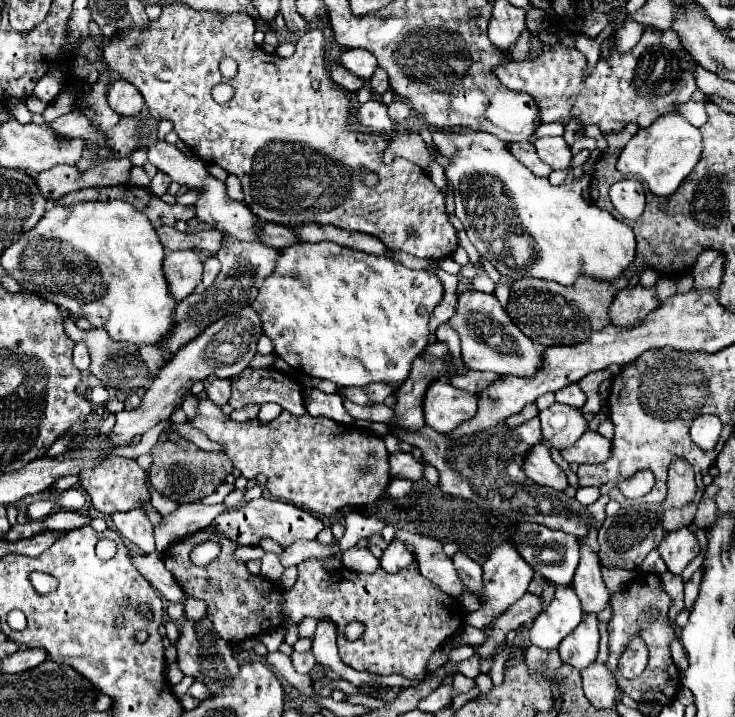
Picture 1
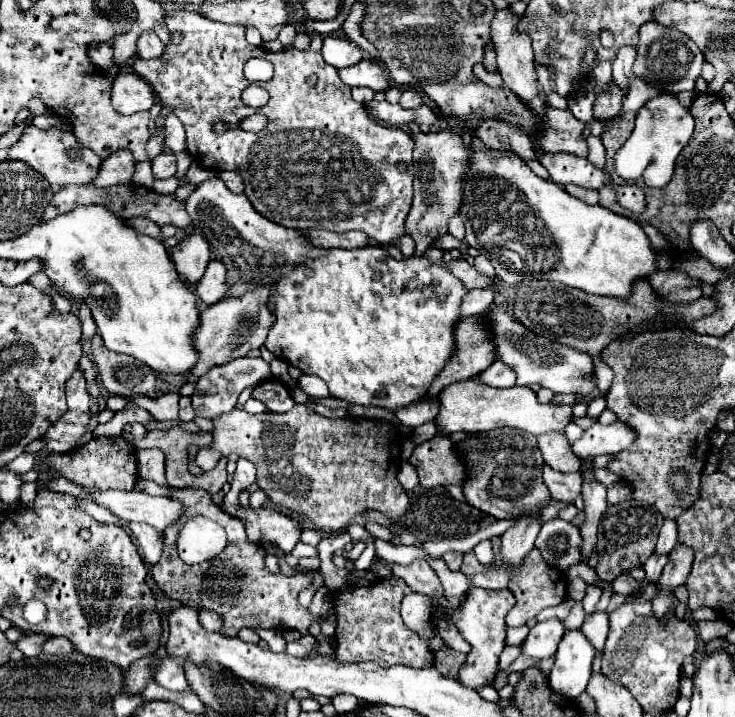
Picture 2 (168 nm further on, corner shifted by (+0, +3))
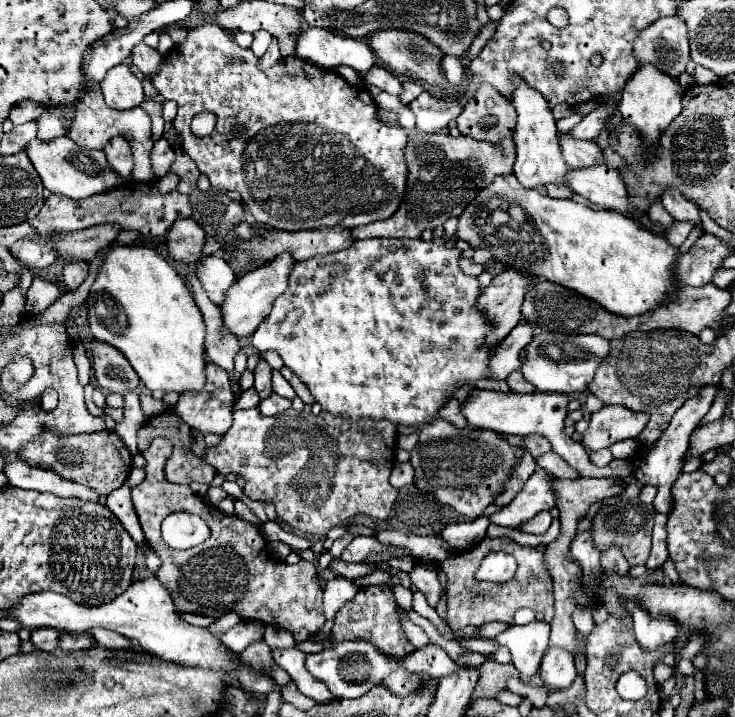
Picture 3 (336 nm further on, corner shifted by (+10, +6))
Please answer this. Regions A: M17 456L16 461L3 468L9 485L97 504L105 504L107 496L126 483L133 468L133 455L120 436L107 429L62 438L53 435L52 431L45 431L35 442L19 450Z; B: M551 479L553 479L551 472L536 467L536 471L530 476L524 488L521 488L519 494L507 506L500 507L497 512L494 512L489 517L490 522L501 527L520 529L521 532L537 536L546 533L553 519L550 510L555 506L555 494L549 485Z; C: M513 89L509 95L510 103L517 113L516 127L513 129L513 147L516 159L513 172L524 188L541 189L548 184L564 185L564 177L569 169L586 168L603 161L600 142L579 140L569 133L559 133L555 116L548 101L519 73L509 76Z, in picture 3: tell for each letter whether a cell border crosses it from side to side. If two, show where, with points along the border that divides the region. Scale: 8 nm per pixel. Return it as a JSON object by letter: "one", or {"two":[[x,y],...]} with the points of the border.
{"A":{"two":[[18,459],[32,466],[48,467],[59,475],[89,485],[106,496]]},"B":{"two":[[549,511],[540,511],[520,529]]},"C":{"two":[[559,133],[557,135],[559,152],[564,163],[569,168]]}}

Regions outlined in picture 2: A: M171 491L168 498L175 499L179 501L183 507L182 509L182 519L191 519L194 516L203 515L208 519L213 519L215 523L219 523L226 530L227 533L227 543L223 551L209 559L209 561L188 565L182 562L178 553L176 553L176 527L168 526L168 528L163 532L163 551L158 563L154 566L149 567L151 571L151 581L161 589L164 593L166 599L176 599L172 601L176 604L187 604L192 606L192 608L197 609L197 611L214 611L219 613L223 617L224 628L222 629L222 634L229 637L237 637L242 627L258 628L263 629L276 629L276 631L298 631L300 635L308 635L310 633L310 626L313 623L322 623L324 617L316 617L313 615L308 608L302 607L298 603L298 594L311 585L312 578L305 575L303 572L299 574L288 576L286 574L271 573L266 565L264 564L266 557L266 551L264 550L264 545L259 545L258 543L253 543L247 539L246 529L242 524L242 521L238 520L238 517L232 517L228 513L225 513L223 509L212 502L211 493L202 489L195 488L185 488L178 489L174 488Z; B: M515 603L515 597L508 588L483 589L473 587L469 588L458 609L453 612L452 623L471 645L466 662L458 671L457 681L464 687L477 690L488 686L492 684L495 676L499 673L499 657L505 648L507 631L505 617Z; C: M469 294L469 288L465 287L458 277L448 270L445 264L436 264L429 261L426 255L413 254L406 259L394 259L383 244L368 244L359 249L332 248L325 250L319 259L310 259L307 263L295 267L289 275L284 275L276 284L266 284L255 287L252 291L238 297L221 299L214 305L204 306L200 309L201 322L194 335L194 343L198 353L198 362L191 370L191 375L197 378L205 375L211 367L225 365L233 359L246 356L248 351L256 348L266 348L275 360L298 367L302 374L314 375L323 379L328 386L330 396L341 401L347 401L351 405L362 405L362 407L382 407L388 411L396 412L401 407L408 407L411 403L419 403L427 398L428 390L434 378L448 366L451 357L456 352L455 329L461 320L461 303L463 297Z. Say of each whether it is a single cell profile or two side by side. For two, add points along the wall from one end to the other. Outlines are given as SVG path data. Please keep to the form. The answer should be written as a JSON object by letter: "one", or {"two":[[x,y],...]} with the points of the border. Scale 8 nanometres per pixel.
{"A":"one","B":"one","C":{"two":[[275,284],[268,301],[268,307],[273,312],[274,320],[262,344],[263,347]]}}

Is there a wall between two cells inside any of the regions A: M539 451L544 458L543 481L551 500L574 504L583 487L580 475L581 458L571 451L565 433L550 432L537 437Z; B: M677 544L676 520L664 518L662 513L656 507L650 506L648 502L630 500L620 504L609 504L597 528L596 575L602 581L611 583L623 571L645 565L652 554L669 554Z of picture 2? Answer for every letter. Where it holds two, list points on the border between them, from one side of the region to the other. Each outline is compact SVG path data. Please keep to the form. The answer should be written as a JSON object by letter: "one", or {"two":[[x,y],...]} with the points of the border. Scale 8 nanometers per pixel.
{"A":{"two":[[544,464],[564,473],[578,472]]},"B":{"two":[[665,518],[657,536],[655,553]]}}

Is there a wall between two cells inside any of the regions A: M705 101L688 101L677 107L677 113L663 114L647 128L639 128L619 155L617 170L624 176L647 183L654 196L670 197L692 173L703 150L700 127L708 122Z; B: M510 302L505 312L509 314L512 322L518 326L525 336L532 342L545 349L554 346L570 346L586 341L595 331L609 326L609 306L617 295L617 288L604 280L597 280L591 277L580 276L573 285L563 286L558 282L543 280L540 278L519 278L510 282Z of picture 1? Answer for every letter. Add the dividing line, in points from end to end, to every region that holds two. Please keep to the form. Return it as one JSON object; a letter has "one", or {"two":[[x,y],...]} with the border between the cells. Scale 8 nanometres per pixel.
{"A":{"two":[[677,113],[682,114],[698,129]]},"B":"one"}

